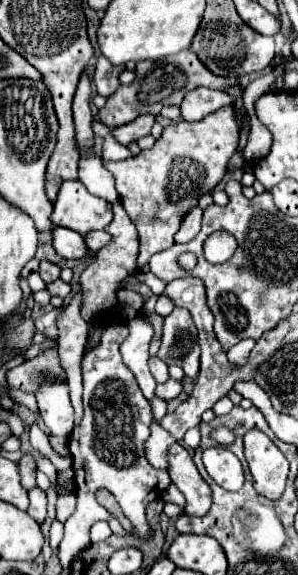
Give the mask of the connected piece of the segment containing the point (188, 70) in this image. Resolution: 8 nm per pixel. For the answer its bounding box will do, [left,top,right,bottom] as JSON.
[97,50,239,128]

